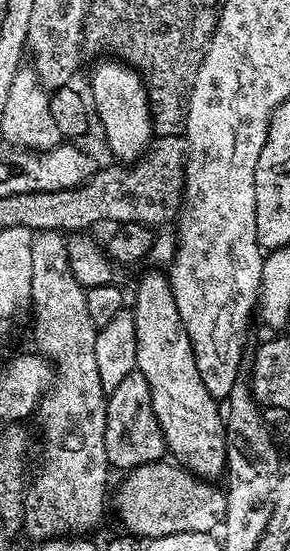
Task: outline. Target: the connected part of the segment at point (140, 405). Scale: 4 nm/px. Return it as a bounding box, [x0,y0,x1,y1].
[105,370,166,470]

